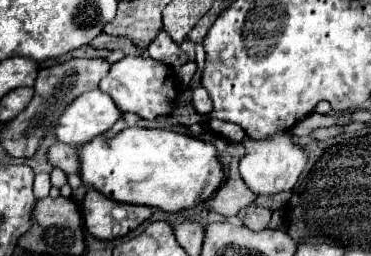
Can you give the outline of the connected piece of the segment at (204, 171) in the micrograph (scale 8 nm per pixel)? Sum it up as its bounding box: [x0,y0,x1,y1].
[77,127,225,213]

